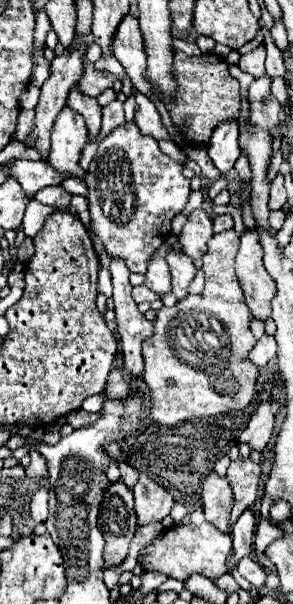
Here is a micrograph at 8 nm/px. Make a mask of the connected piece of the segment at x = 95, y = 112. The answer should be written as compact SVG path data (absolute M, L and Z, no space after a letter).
M74 84L74 88L70 90L68 106L84 116L86 126L88 126L88 132L90 132L90 138L94 138L100 132L100 120L102 120L102 108L98 106L96 98L86 96L80 90L80 84Z

